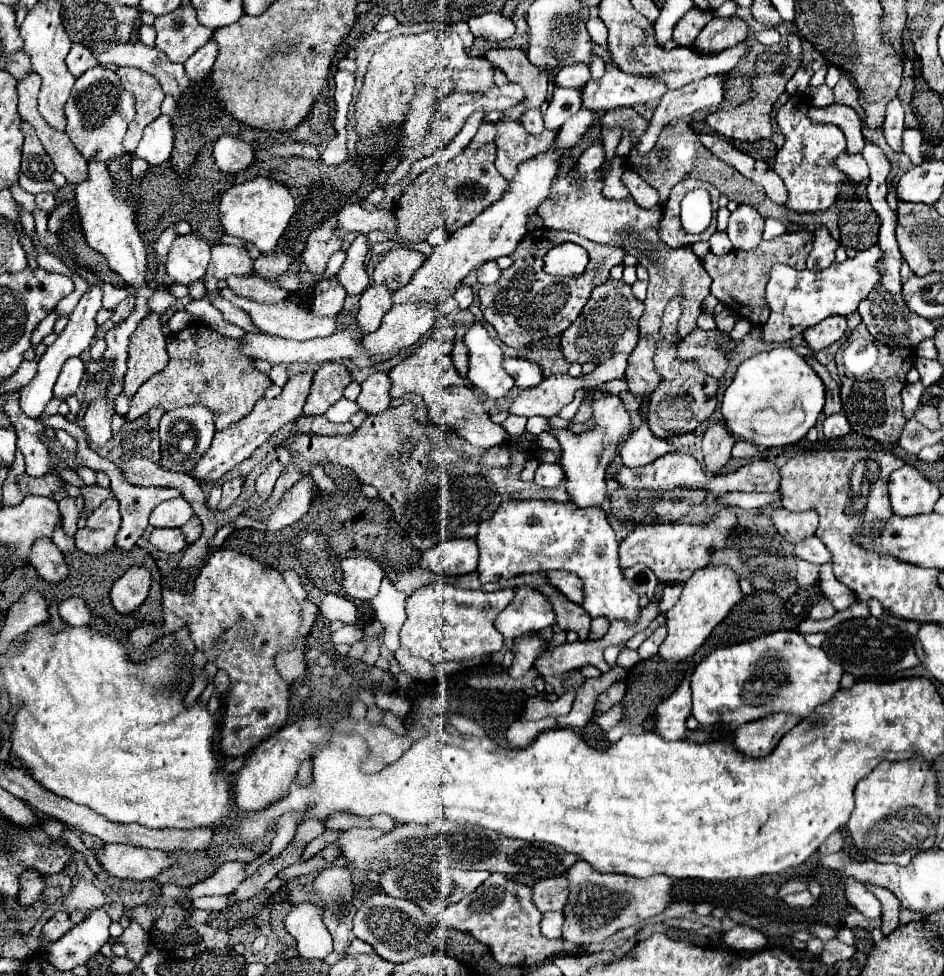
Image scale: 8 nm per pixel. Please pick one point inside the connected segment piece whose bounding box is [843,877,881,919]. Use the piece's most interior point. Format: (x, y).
(863, 900)

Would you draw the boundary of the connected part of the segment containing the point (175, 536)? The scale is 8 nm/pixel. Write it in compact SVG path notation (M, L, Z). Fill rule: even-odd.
M153 529L149 541L153 543L153 547L157 547L163 553L179 553L187 547L181 529Z

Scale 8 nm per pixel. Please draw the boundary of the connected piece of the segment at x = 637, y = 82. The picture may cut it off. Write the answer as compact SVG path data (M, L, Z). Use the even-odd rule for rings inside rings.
M592 41L593 50L595 54L605 61L605 75L601 79L591 79L587 83L587 89L585 89L585 101L583 101L583 107L587 109L593 109L593 111L611 111L611 109L617 109L617 107L639 107L639 105L645 105L649 101L657 101L661 99L661 95L665 95L669 91L669 87L659 81L659 77L653 77L653 75L633 75L633 73L625 73L621 71L619 67L615 67L613 59L606 47L600 46Z

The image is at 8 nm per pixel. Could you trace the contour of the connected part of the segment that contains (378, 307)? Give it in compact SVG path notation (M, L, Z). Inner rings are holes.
M371 285L361 293L357 325L363 331L371 333L381 325L383 315L391 309L391 295L393 291L383 285Z

